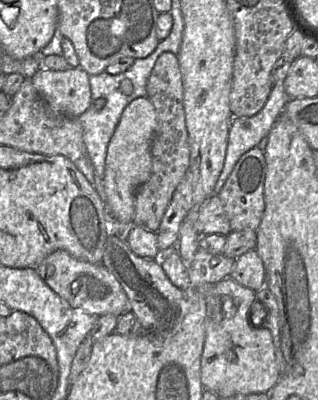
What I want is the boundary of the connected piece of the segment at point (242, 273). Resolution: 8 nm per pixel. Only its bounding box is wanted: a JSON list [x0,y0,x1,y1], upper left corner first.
[230,249,266,292]

